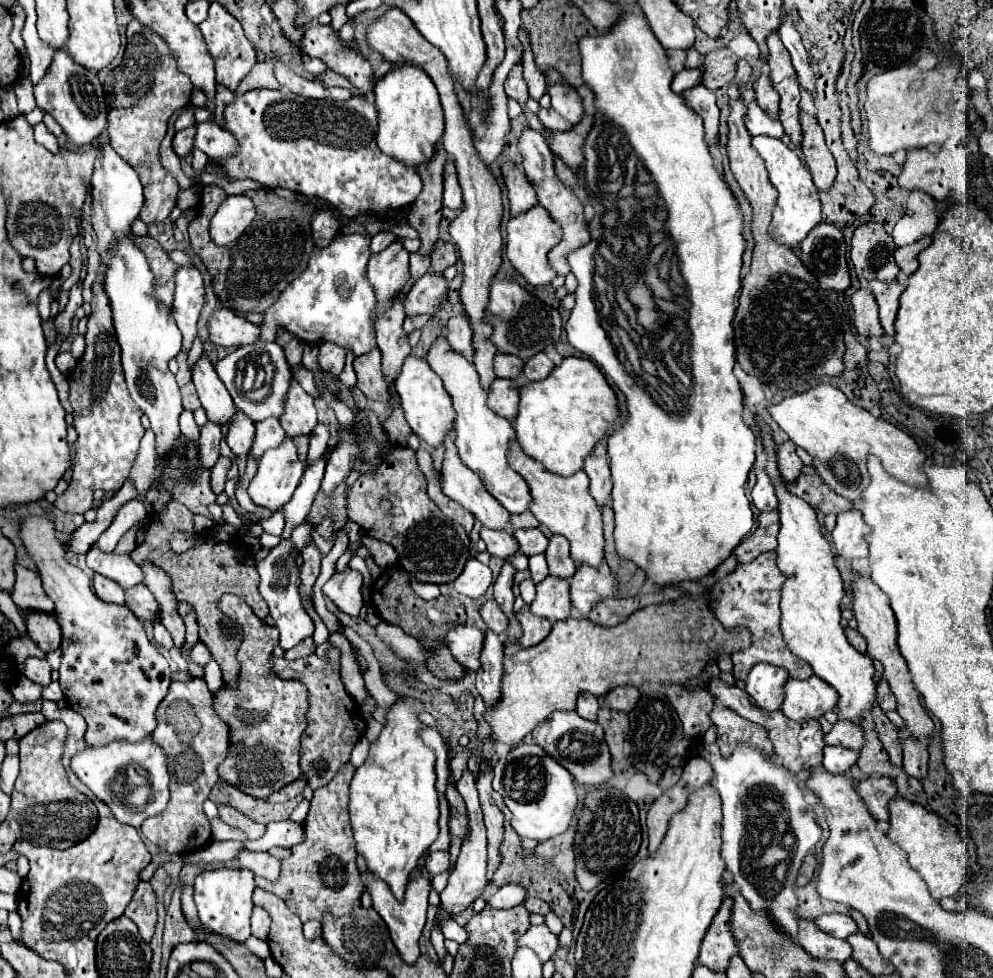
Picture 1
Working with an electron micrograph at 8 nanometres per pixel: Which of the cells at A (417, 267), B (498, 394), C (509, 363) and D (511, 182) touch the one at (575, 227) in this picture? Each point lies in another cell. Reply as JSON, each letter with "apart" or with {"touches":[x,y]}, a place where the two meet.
{"A":"apart","B":"apart","C":"apart","D":{"touches":[529,182]}}

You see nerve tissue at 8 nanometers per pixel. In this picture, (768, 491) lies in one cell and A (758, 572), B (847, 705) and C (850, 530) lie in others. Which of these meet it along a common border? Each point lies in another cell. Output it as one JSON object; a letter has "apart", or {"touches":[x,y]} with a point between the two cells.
{"A":"apart","B":{"touches":[774,486]},"C":"apart"}

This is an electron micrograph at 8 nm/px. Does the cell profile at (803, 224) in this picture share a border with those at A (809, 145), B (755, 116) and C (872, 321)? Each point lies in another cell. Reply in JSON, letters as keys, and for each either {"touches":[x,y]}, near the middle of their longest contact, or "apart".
{"A":{"touches":[813,181]},"B":{"touches":[767,135]},"C":"apart"}

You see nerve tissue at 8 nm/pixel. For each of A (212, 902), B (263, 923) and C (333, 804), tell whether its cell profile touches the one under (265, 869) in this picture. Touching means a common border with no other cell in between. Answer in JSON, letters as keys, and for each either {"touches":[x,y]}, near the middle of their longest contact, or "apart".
{"A":{"touches":[249,870]},"B":"apart","C":{"touches":[271,880]}}

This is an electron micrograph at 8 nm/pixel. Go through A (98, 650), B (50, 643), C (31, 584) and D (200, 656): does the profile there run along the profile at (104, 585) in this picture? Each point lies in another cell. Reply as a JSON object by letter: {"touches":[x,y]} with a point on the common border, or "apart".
{"A":{"touches":[106,600]},"B":"apart","C":"apart","D":"apart"}

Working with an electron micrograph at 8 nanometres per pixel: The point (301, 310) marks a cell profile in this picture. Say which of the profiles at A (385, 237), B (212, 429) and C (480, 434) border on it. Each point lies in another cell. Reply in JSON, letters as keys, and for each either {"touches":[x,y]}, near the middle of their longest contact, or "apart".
{"A":{"touches":[370,245]},"B":"apart","C":"apart"}

